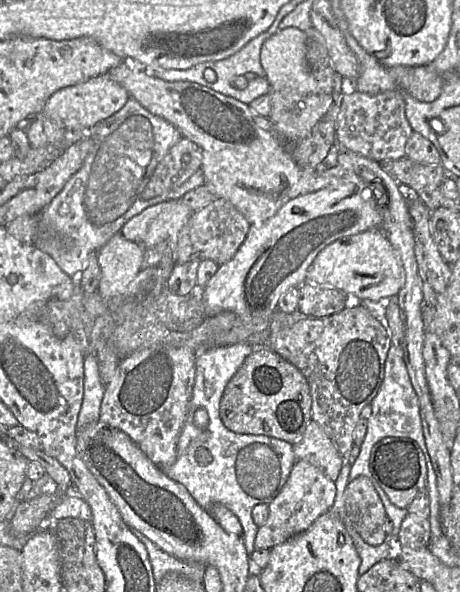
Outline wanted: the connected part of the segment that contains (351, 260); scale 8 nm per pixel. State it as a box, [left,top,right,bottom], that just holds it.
[305,228,405,303]

